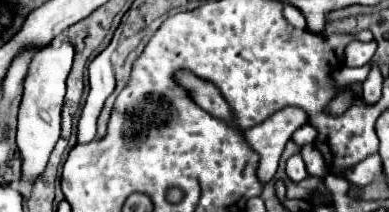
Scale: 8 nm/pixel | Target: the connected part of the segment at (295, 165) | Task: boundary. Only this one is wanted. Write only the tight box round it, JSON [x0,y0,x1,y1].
[286,154,308,182]

